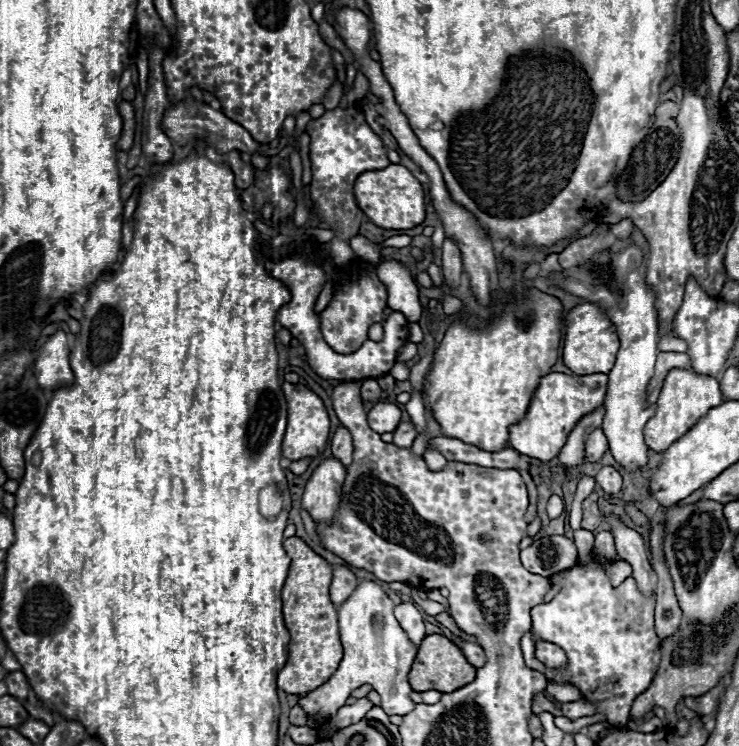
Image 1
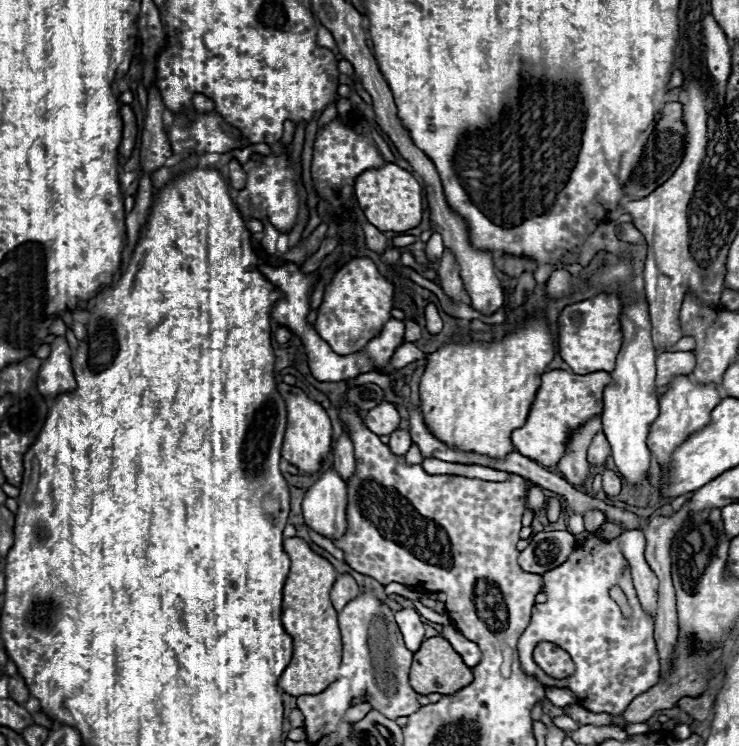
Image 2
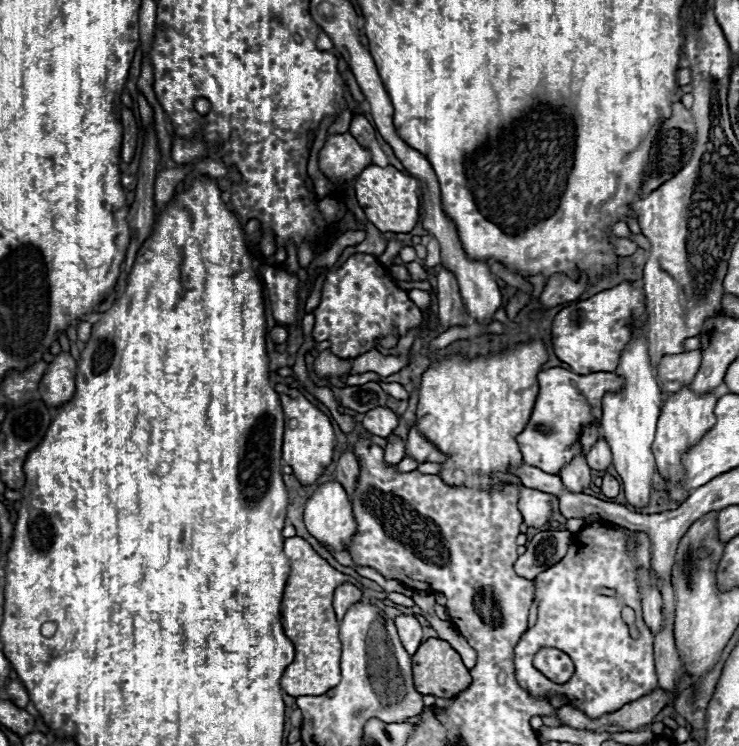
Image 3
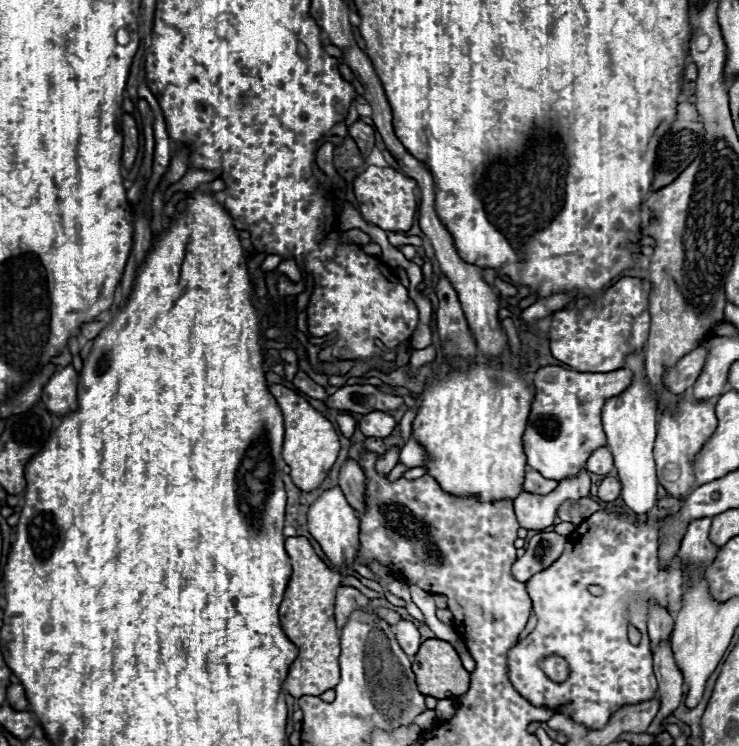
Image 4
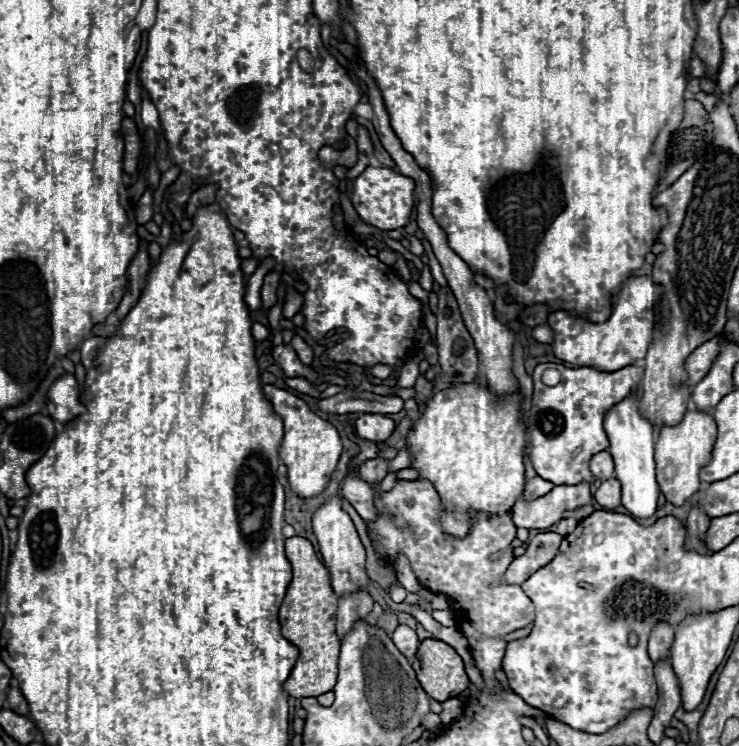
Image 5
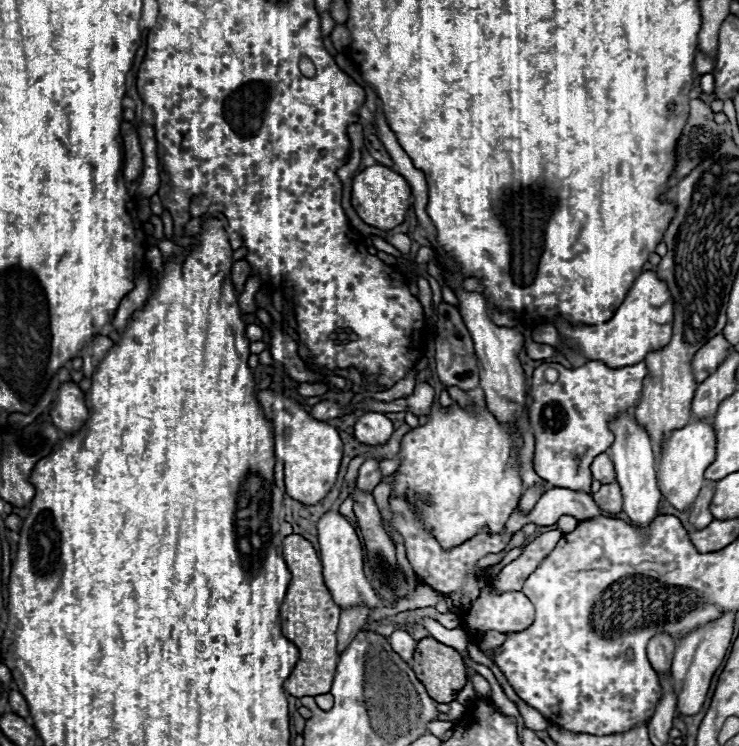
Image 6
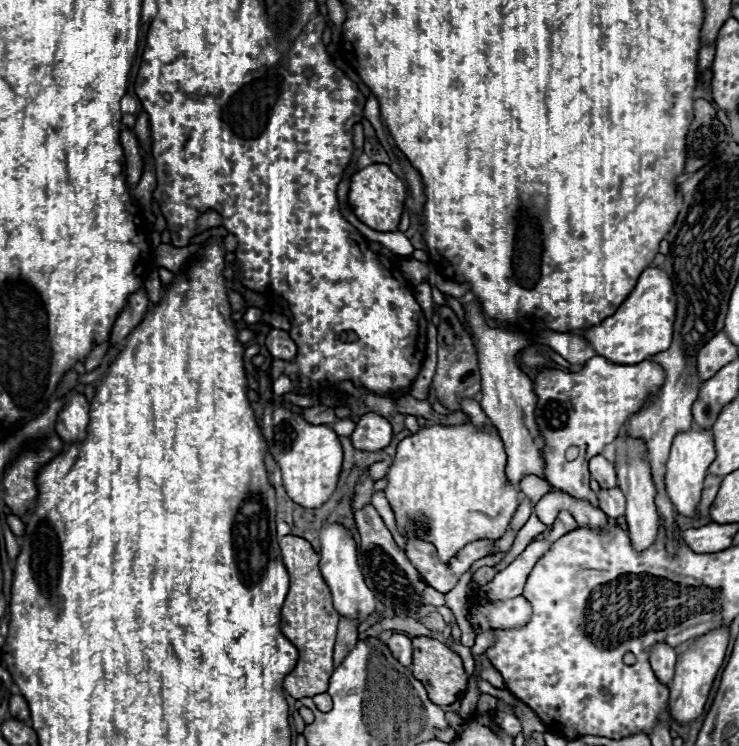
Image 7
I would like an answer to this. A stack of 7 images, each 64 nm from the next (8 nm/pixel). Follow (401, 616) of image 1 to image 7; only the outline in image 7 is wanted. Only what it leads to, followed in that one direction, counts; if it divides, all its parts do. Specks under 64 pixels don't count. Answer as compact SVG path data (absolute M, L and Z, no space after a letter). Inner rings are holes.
M392 634L386 644L404 666L412 666L412 640L406 634Z

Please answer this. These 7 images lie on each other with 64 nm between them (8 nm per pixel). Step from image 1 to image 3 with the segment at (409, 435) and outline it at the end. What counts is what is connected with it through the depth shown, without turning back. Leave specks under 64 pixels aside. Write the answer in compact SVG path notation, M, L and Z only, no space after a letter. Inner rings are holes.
M390 434L384 452L386 452L386 462L398 464L406 456L406 440L396 436L396 434Z

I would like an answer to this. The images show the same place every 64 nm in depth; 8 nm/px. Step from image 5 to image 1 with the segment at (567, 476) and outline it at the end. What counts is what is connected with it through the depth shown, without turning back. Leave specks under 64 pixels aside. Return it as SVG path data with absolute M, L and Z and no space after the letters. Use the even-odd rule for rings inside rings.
M552 372L540 378L532 402L518 424L512 424L510 430L510 446L524 456L538 458L538 460L552 460L560 454L562 446L574 424L590 410L598 408L604 402L608 386L606 374L588 374L582 378L568 376L562 372Z

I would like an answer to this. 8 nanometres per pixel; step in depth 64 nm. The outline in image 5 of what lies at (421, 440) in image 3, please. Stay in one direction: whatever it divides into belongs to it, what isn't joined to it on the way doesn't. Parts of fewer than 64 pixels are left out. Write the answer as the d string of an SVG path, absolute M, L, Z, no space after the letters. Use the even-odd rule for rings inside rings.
M402 448L402 450L398 452L398 456L392 458L392 462L390 462L390 472L398 472L398 470L402 470L402 468L410 468L412 462L414 462L414 458L412 458L410 448Z

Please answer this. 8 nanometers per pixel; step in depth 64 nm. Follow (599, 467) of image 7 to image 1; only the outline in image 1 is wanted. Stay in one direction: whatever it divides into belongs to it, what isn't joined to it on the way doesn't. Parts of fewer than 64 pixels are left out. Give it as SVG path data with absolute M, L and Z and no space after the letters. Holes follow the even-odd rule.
M598 428L598 430L592 430L586 438L586 448L584 448L584 456L586 460L590 462L596 462L602 458L602 454L608 450L608 440L604 436L604 432Z

